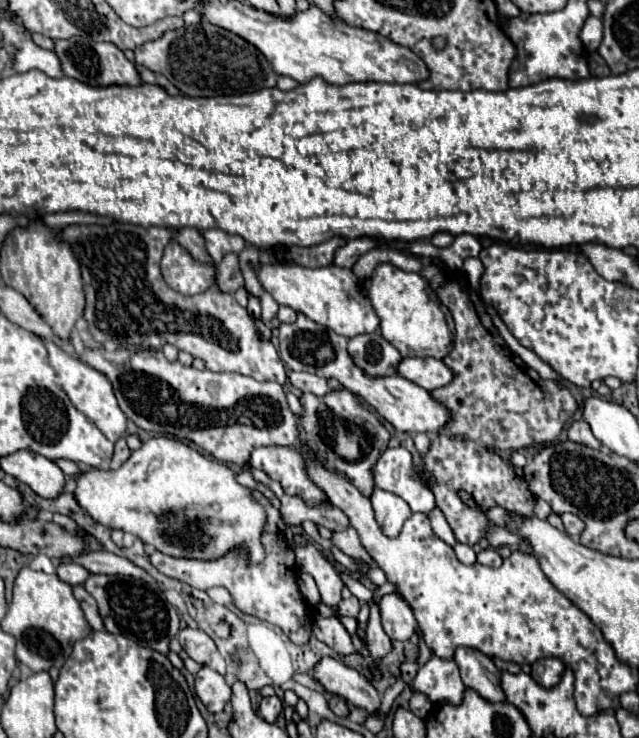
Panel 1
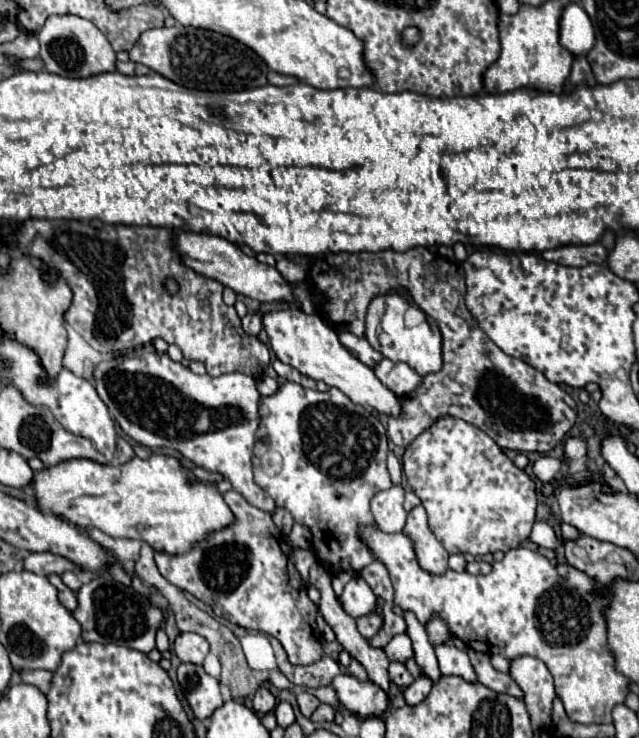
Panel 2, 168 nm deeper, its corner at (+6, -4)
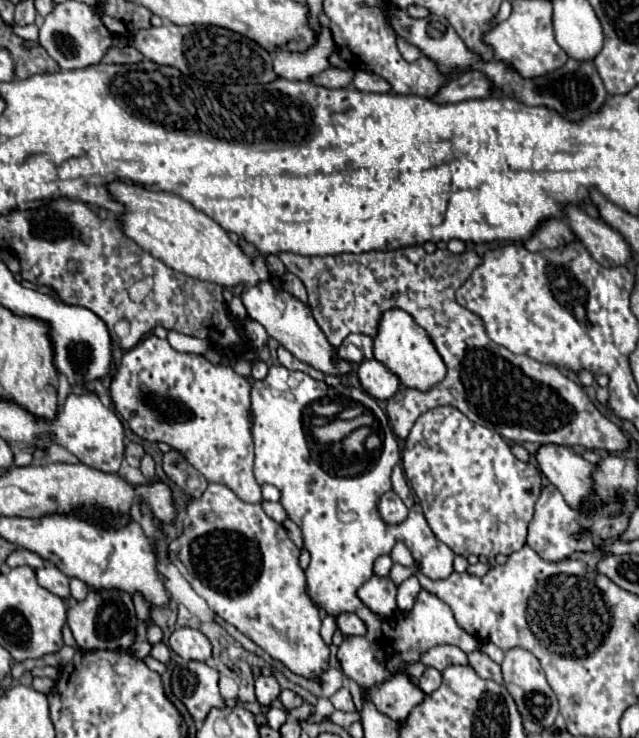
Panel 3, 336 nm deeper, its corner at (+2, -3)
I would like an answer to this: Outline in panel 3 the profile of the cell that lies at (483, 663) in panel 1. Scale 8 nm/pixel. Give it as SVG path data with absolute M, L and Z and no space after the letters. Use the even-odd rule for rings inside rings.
M440 644L436 648L430 648L422 656L422 662L426 666L434 666L438 670L444 670L446 666L452 666L452 664L466 664L468 658L466 658L466 654L460 648L450 646L450 644Z

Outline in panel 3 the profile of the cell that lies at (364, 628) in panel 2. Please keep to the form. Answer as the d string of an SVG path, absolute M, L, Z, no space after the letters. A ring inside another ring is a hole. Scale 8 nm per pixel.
M342 612L336 616L336 626L338 630L344 634L344 636L362 636L364 634L364 622L356 616L356 614L350 614L350 612Z

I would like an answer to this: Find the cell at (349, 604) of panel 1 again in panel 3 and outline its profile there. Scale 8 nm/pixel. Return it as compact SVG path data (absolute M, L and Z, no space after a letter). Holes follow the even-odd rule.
M372 576L360 590L360 600L380 618L390 618L396 612L396 584L388 576Z

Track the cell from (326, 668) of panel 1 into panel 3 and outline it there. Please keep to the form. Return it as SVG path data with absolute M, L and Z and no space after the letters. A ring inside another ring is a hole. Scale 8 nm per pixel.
M396 674L392 680L386 680L380 688L372 688L368 698L392 720L406 720L414 706L418 706L426 694L410 680L406 674Z

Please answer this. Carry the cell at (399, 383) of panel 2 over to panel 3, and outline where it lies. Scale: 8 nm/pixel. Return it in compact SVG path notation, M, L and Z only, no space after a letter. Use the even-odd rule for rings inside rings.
M364 360L356 368L356 376L362 388L376 400L388 400L398 392L398 378L384 368L378 360Z

